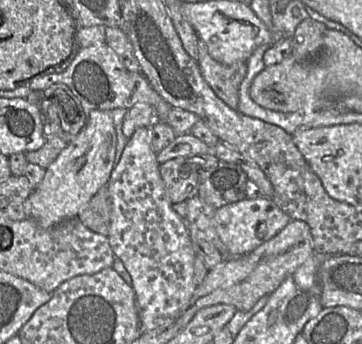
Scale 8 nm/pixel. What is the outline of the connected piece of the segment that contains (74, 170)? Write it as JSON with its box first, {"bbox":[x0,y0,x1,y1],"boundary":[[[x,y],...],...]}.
{"bbox":[25,108,127,229],"boundary":[[[121,108],[89,113],[85,127],[46,168],[42,182],[25,200],[27,219],[33,219],[46,229],[79,216],[83,207],[108,181],[127,144],[122,133],[123,115]]]}

